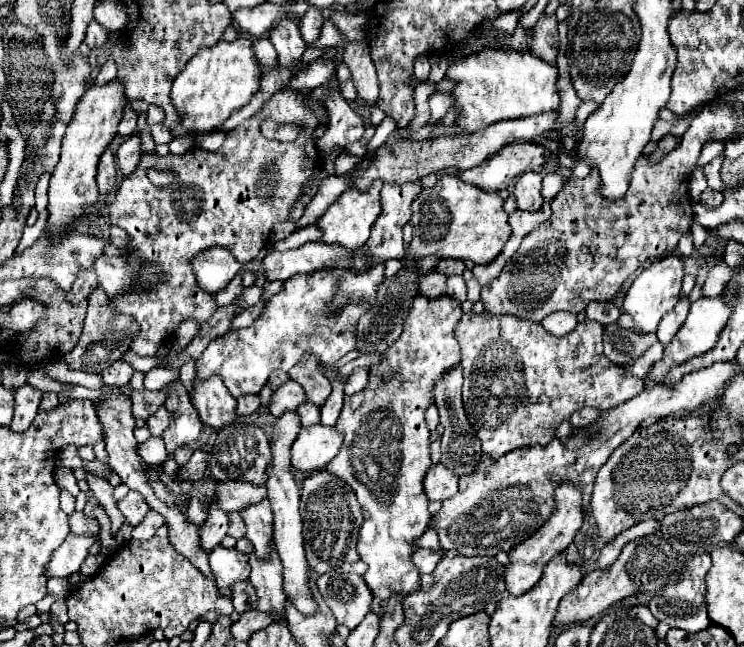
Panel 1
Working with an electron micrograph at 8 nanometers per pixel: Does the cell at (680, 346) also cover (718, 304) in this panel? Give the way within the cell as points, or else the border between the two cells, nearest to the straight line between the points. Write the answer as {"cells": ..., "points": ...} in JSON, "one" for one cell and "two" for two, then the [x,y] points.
{"cells":"one","points":[[681,347]]}

